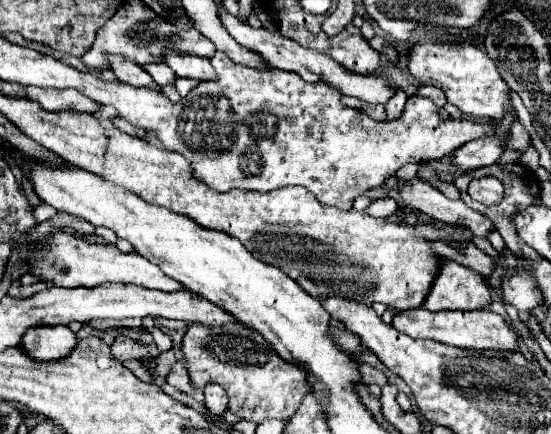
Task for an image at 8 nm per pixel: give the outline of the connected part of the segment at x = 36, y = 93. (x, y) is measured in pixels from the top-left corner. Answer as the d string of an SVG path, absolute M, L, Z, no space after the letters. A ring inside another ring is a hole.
M26 86L26 98L38 102L48 112L76 110L76 112L92 114L100 108L94 100L82 96L76 90L46 90L46 88L36 88L36 86Z

